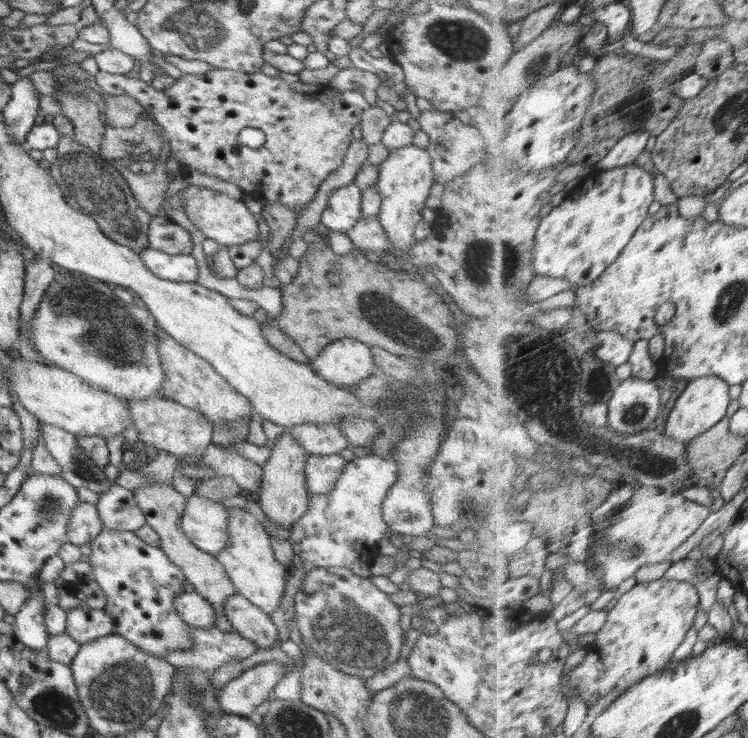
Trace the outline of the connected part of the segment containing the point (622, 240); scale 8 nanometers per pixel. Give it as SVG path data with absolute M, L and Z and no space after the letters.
M637 163L607 171L593 168L588 176L581 178L579 183L567 192L566 199L543 218L534 253L536 272L538 275L568 278L577 288L593 284L625 252L634 235L645 225L650 216L648 210L654 202L654 175Z

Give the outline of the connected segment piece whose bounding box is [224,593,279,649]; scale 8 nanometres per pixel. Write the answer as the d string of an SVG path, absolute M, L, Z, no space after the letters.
M240 593L224 601L224 616L234 631L256 643L256 647L268 649L278 644L278 629L270 615Z

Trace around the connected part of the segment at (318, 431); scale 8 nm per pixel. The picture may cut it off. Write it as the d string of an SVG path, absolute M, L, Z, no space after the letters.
M300 424L288 434L308 455L340 455L342 450L350 448L335 424Z

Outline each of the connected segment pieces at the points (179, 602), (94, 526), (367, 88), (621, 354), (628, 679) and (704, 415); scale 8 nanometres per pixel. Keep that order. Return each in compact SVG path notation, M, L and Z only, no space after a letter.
M196 591L184 592L174 598L174 609L182 620L193 628L214 628L216 624L216 609L202 598Z
M78 501L66 525L66 539L70 544L80 547L97 538L102 529L96 505Z
M349 66L346 69L341 69L339 74L336 74L330 81L332 81L334 89L338 89L340 92L358 90L362 93L368 104L380 106L380 104L376 103L378 98L376 96L376 89L378 89L382 82L380 82L376 74Z
M602 331L596 337L597 356L619 367L630 362L636 344L637 341L628 338L620 331Z
M658 579L649 583L637 584L631 591L623 595L614 608L610 611L608 622L604 628L597 632L597 637L593 644L586 646L587 655L576 668L572 668L570 675L565 675L562 685L566 685L566 693L577 690L577 696L583 702L594 706L600 702L604 696L608 696L613 690L628 691L632 686L638 685L642 680L669 667L672 656L676 650L684 644L688 632L692 630L698 614L700 614L700 594L698 588L690 582L680 580Z
M706 376L691 381L669 416L665 434L669 438L690 444L725 420L730 404L732 404L731 384L724 377Z

